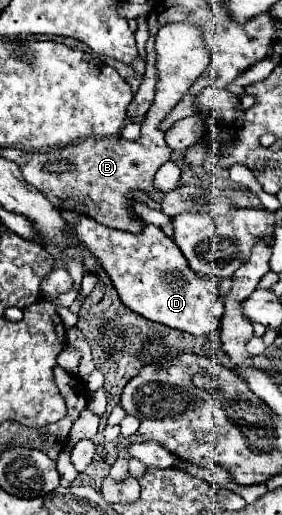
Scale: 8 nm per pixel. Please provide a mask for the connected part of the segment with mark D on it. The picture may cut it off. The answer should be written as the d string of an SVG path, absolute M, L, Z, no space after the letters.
M86 216L86 236L82 234L82 226L74 226L74 230L70 228L70 234L100 260L114 282L120 300L132 312L192 336L208 336L218 328L224 308L220 284L214 278L204 278L192 272L180 248L158 226L144 224L140 234L130 234L106 228Z

